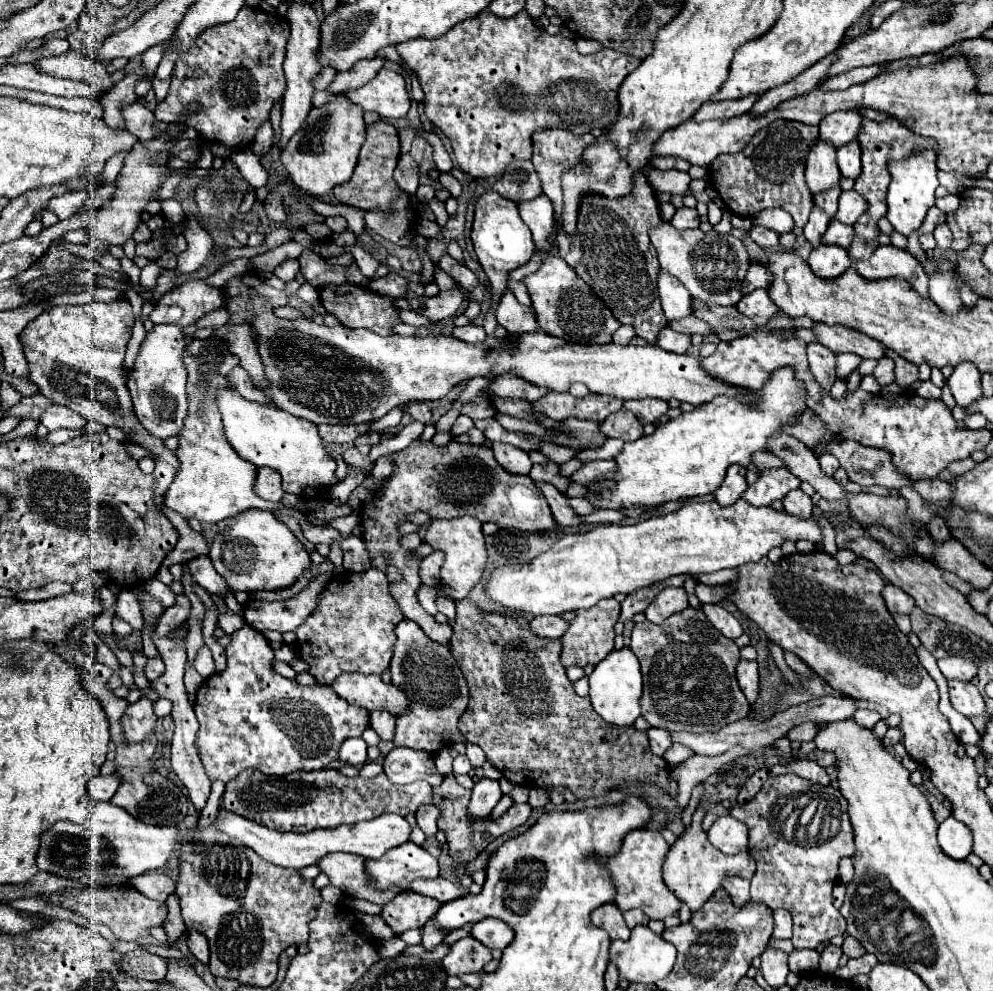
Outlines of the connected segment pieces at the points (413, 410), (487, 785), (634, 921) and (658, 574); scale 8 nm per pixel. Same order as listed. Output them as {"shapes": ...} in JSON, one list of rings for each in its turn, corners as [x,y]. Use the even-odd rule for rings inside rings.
{"shapes":[[[[419,402],[419,404],[411,404],[411,406],[405,406],[405,410],[413,416],[413,420],[419,420],[419,422],[423,422],[423,424],[429,424],[431,418],[433,418],[429,406],[423,404],[423,402]]],[[[481,778],[473,786],[473,796],[471,796],[471,802],[469,802],[469,818],[471,820],[489,818],[491,810],[501,800],[501,796],[503,796],[503,792],[501,792],[497,780]]],[[[627,910],[627,912],[623,912],[623,918],[625,918],[625,922],[627,922],[627,926],[629,928],[635,928],[635,926],[639,926],[639,924],[647,924],[647,916],[641,912],[641,910]]],[[[743,498],[727,508],[721,508],[715,500],[689,502],[667,516],[653,516],[631,526],[609,524],[597,526],[585,534],[563,536],[551,550],[531,562],[495,568],[487,578],[485,594],[495,606],[509,614],[527,618],[563,614],[591,608],[617,592],[631,594],[669,576],[717,572],[757,562],[785,540],[797,542],[801,538],[821,544],[821,528],[813,516],[805,520],[773,508],[755,508]]]]}

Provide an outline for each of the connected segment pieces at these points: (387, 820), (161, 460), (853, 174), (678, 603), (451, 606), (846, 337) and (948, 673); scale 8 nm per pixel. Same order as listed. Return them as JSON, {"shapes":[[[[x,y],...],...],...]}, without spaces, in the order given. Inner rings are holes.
{"shapes":[[[[219,808],[215,828],[221,834],[227,834],[229,838],[243,842],[247,848],[255,850],[261,858],[265,858],[277,866],[295,868],[295,870],[315,864],[321,856],[325,856],[329,852],[351,852],[351,854],[359,854],[363,858],[381,858],[383,852],[387,852],[389,848],[409,842],[409,836],[411,836],[409,822],[399,814],[381,814],[367,822],[357,822],[357,824],[349,824],[349,826],[341,824],[331,830],[313,830],[313,832],[305,832],[305,834],[293,834],[293,832],[269,830],[267,826],[261,826],[259,822],[253,822],[249,818],[233,814],[225,808]]],[[[125,298],[109,304],[89,302],[79,306],[51,306],[23,330],[23,352],[29,362],[31,380],[39,386],[41,394],[51,398],[55,404],[63,404],[79,412],[85,420],[97,420],[105,426],[119,426],[127,440],[153,454],[153,476],[157,478],[155,504],[159,512],[163,512],[163,496],[177,476],[179,460],[161,438],[153,438],[137,422],[133,412],[131,394],[127,390],[127,374],[123,370],[123,358],[131,338],[133,320],[135,316],[131,312],[131,304]]],[[[853,140],[853,142],[837,148],[837,162],[839,162],[839,170],[845,178],[857,178],[861,174],[859,142]]],[[[663,588],[661,594],[657,594],[657,598],[647,606],[645,616],[649,622],[653,624],[661,624],[667,616],[683,610],[687,606],[687,596],[683,588]]],[[[437,598],[437,608],[441,614],[445,614],[449,618],[449,622],[455,620],[455,602],[447,600],[447,598]]],[[[813,322],[811,326],[815,338],[819,344],[831,348],[835,354],[839,352],[853,352],[853,354],[859,354],[863,358],[883,358],[883,352],[885,352],[885,346],[861,332],[855,332],[847,326],[829,326],[825,322]]],[[[959,656],[937,660],[937,666],[939,666],[939,670],[943,672],[943,676],[947,680],[971,682],[977,676],[977,666],[969,660],[965,660],[965,658],[959,658]]]]}

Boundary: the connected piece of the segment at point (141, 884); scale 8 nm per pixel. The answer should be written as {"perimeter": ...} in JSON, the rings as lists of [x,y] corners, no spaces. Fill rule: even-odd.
{"perimeter":[[[141,874],[133,878],[133,886],[147,898],[165,902],[175,892],[175,882],[165,874]]]}

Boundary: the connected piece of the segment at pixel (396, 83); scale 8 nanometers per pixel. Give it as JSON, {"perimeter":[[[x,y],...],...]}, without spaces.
{"perimeter":[[[389,68],[377,72],[377,76],[365,86],[345,92],[345,96],[363,110],[377,112],[383,118],[401,118],[411,104],[403,76]]]}

